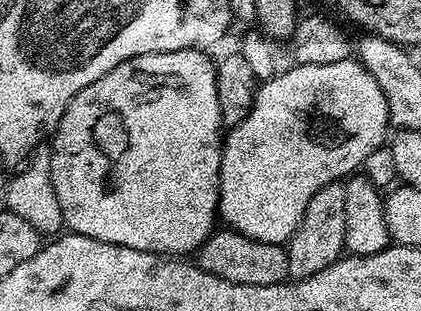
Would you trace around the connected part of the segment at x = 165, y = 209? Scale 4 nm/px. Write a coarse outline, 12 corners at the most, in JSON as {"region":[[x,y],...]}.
{"region":[[203,49],[86,84],[50,139],[73,234],[188,256],[222,123]]}

